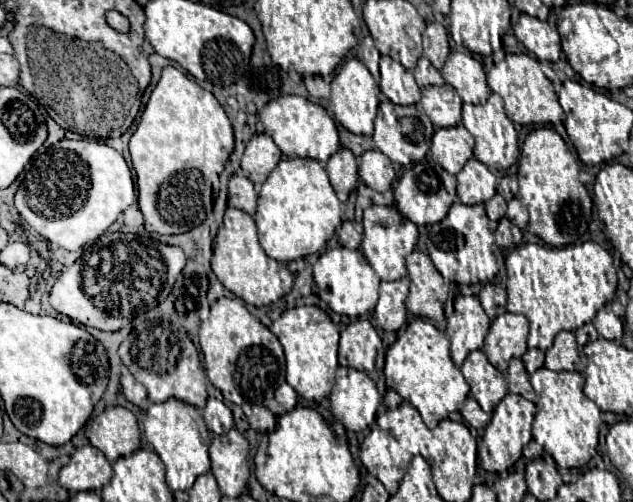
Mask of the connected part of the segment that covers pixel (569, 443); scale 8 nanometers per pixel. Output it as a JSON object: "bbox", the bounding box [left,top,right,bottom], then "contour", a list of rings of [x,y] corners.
{"bbox":[531,367,601,469],"contour":[[[545,367],[531,375],[531,385],[537,395],[537,415],[533,421],[533,439],[543,445],[561,469],[583,467],[597,453],[597,435],[601,426],[599,407],[583,393],[585,379],[571,371],[549,371]]]}

